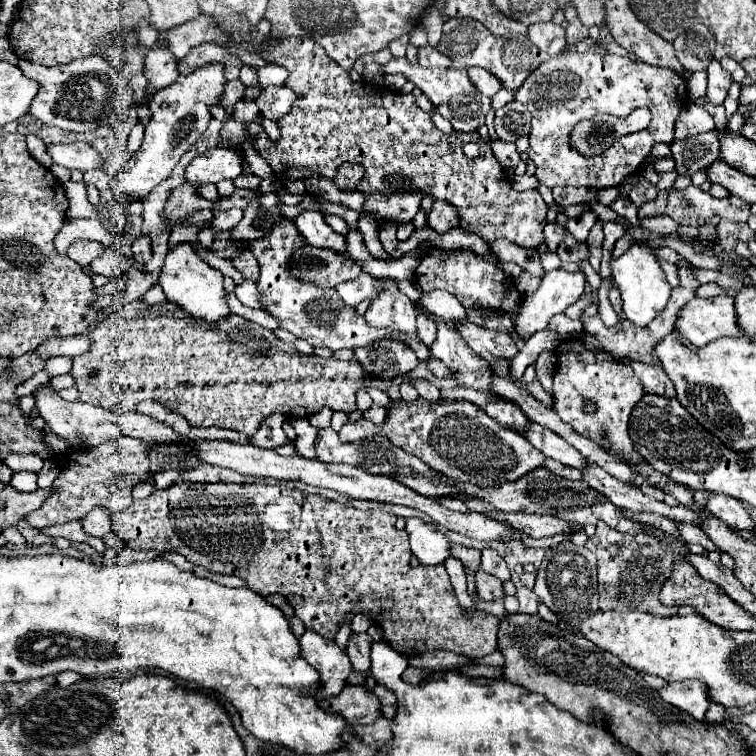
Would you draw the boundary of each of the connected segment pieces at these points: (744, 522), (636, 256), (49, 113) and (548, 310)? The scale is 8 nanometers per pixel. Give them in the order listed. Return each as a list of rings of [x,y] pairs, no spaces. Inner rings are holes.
[[[709,493],[707,511],[711,511],[717,519],[721,519],[723,523],[727,523],[729,527],[737,527],[737,529],[755,529],[751,517],[747,515],[745,507],[741,501],[733,499],[733,497],[725,497],[725,495],[717,495],[717,493]]]
[[[633,245],[621,257],[613,257],[611,255],[609,263],[611,263],[613,277],[617,281],[617,287],[621,291],[625,317],[629,321],[633,321],[635,325],[641,325],[641,327],[649,325],[665,309],[665,305],[669,301],[669,293],[671,293],[671,285],[667,283],[661,265],[653,257],[651,247],[647,247],[647,245]]]
[[[101,55],[83,57],[67,65],[45,67],[31,61],[19,63],[21,71],[41,85],[39,95],[31,103],[31,113],[45,125],[67,129],[67,131],[95,131],[105,125],[121,123],[131,115],[135,107],[135,95],[129,89],[129,79],[123,71],[117,71]],[[125,103],[129,107],[125,107]]]
[[[563,269],[549,271],[543,277],[541,287],[523,301],[523,309],[515,323],[519,335],[527,339],[535,331],[545,329],[553,315],[563,313],[583,295],[585,283],[587,281],[581,271],[575,273]]]

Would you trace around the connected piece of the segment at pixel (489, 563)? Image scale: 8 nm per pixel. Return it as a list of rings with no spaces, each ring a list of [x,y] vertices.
[[[481,549],[481,569],[486,573],[499,577],[501,581],[509,581],[511,576],[506,562],[497,553]]]

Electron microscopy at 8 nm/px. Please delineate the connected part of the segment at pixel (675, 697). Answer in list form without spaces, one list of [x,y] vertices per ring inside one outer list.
[[[677,681],[677,683],[669,683],[665,685],[659,695],[663,701],[687,711],[689,715],[693,715],[693,719],[703,721],[711,701],[707,695],[709,689],[705,689],[705,685],[701,685],[701,681]]]

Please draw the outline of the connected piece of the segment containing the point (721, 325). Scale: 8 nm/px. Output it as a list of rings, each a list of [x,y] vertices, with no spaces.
[[[693,297],[675,323],[675,329],[693,345],[703,347],[719,337],[745,337],[737,325],[737,313],[733,313],[733,297]]]

